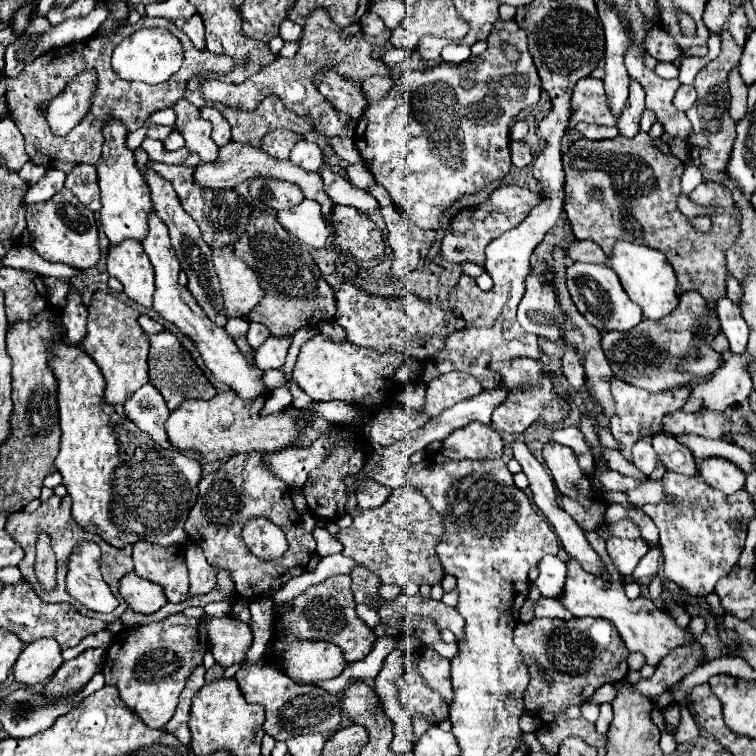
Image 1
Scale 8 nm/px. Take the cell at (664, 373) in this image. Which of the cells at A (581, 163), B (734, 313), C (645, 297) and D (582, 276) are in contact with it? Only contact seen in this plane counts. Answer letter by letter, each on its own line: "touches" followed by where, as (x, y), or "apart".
A: touches (696, 291)
B: touches (719, 320)
C: touches (665, 315)
D: touches (622, 330)

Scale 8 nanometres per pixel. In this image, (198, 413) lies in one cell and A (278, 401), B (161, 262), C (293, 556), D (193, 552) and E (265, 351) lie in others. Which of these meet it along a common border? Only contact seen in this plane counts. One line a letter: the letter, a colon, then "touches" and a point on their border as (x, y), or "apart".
A: touches (272, 412)
B: touches (244, 398)
C: touches (250, 451)
D: apart
E: apart

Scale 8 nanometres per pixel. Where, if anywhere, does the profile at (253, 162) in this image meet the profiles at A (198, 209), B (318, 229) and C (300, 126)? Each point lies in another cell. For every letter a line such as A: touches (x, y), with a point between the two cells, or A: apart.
A: touches (206, 186)
B: touches (320, 207)
C: touches (245, 143)

